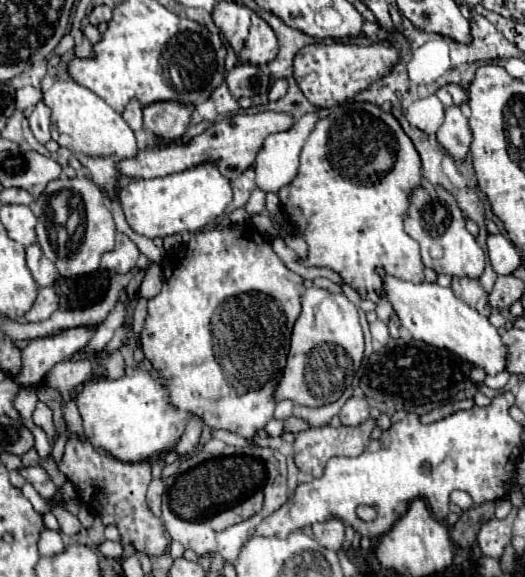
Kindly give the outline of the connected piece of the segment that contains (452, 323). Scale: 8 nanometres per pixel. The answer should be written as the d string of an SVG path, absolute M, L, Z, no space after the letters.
M383 274L383 278L385 278L385 298L393 304L395 312L401 320L401 326L405 326L413 338L423 340L437 348L445 348L445 350L457 354L461 360L475 364L477 368L483 368L487 374L497 374L507 368L507 346L503 344L497 328L485 316L481 316L475 308L461 302L451 292L451 288L441 288L439 284L427 284L427 282L413 284L413 282L405 282L405 280L399 280L393 276L385 276L385 274Z

